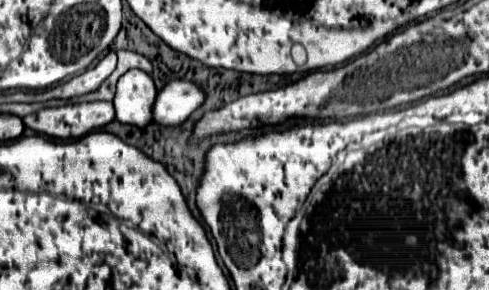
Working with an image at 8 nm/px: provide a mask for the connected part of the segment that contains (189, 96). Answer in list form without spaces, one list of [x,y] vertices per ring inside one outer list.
[[[172,80],[166,84],[154,104],[154,122],[162,126],[180,126],[188,116],[200,108],[206,100],[206,92],[188,80]]]

